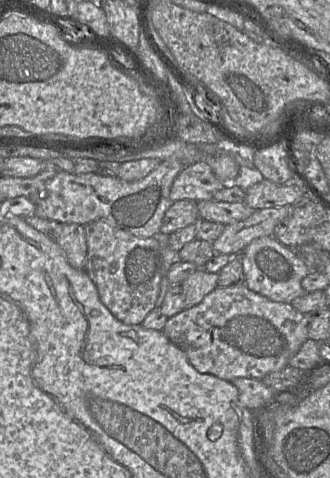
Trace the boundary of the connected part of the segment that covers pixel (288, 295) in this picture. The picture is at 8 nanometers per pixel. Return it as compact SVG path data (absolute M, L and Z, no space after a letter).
M274 236L253 240L242 251L244 285L250 290L274 302L291 303L304 290L302 280L311 272L310 267L296 254L295 250L282 245Z

